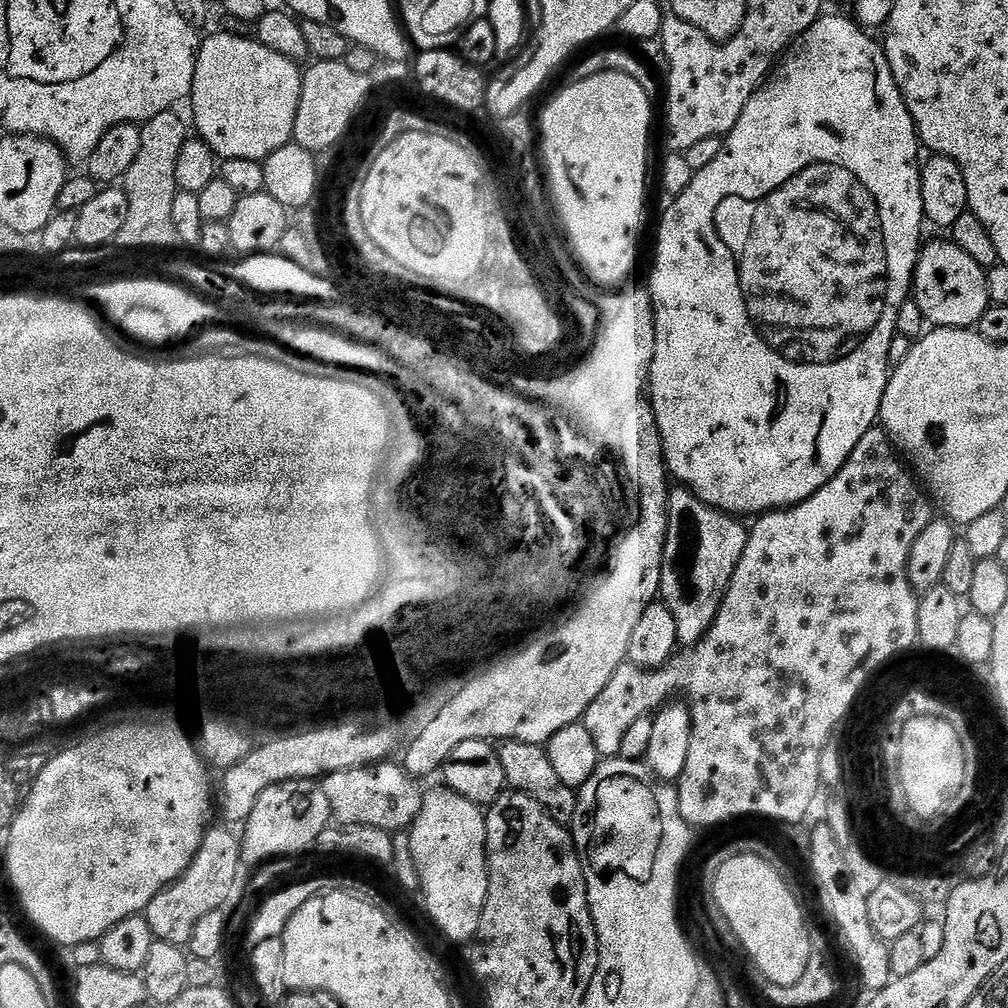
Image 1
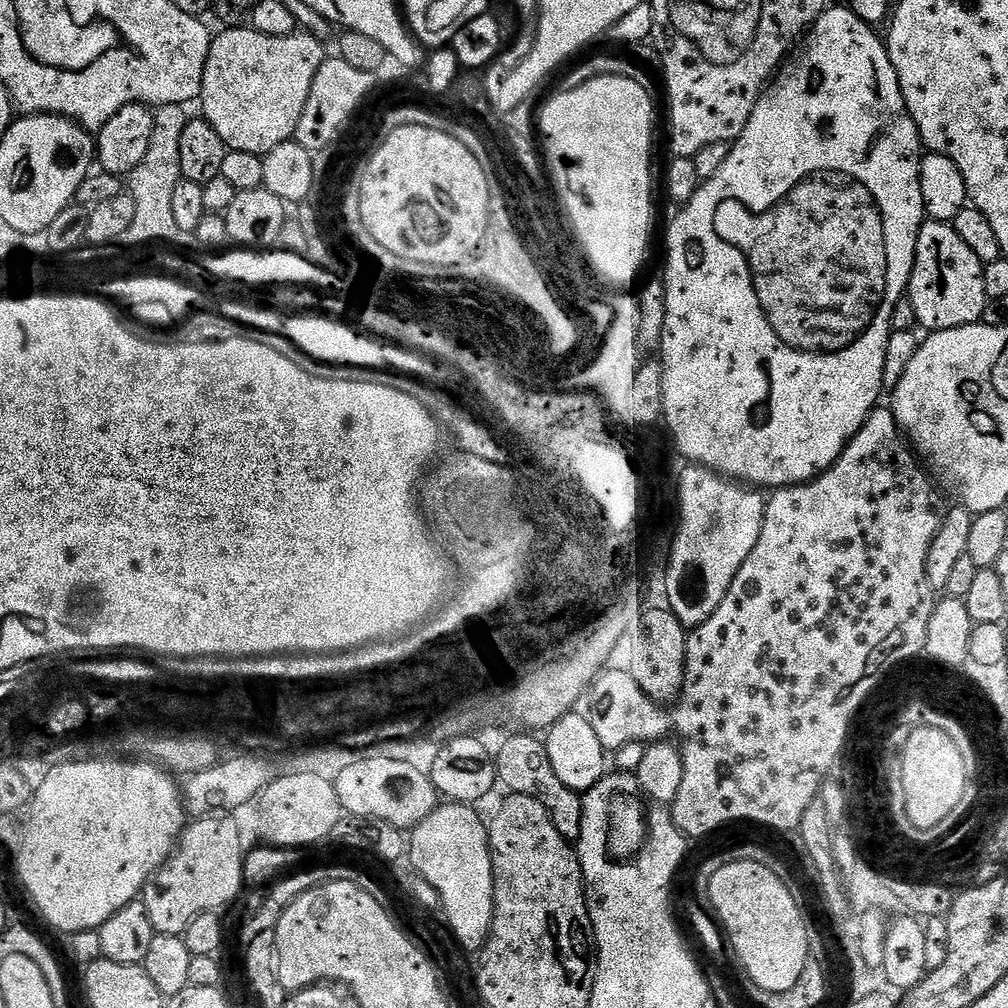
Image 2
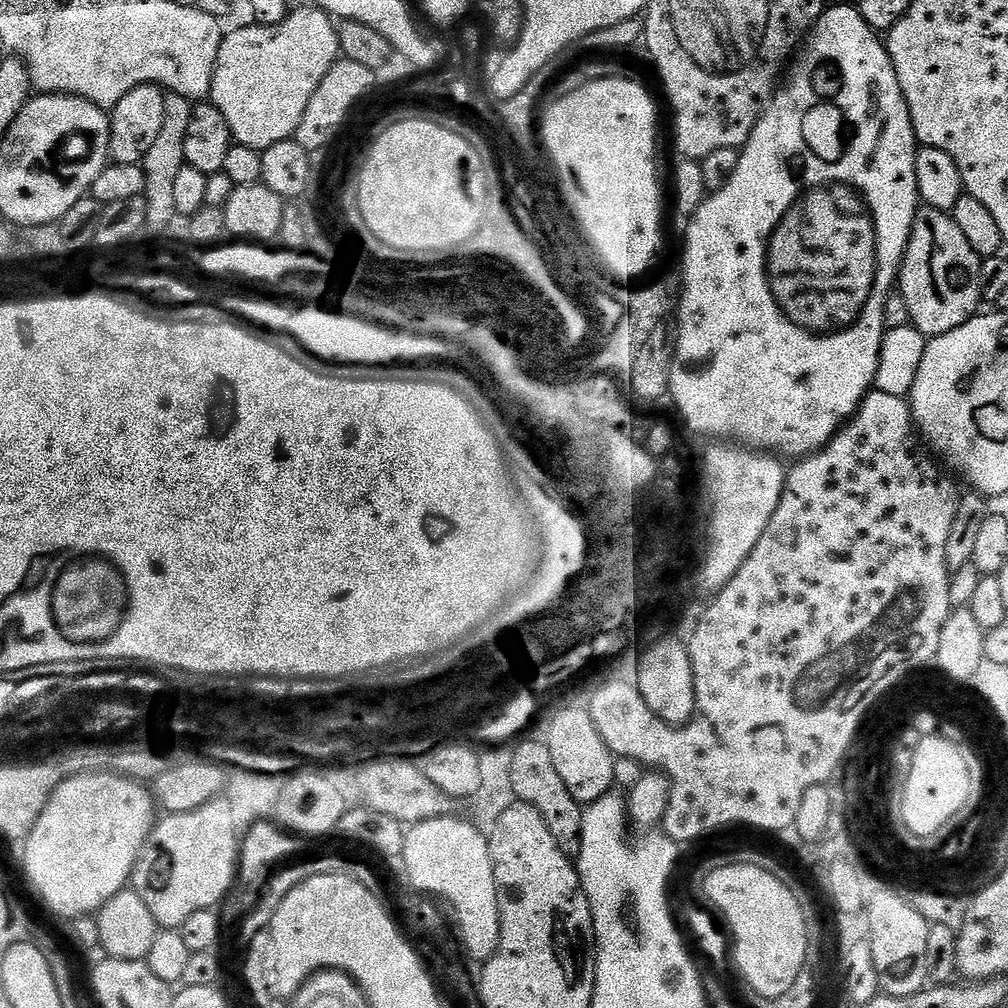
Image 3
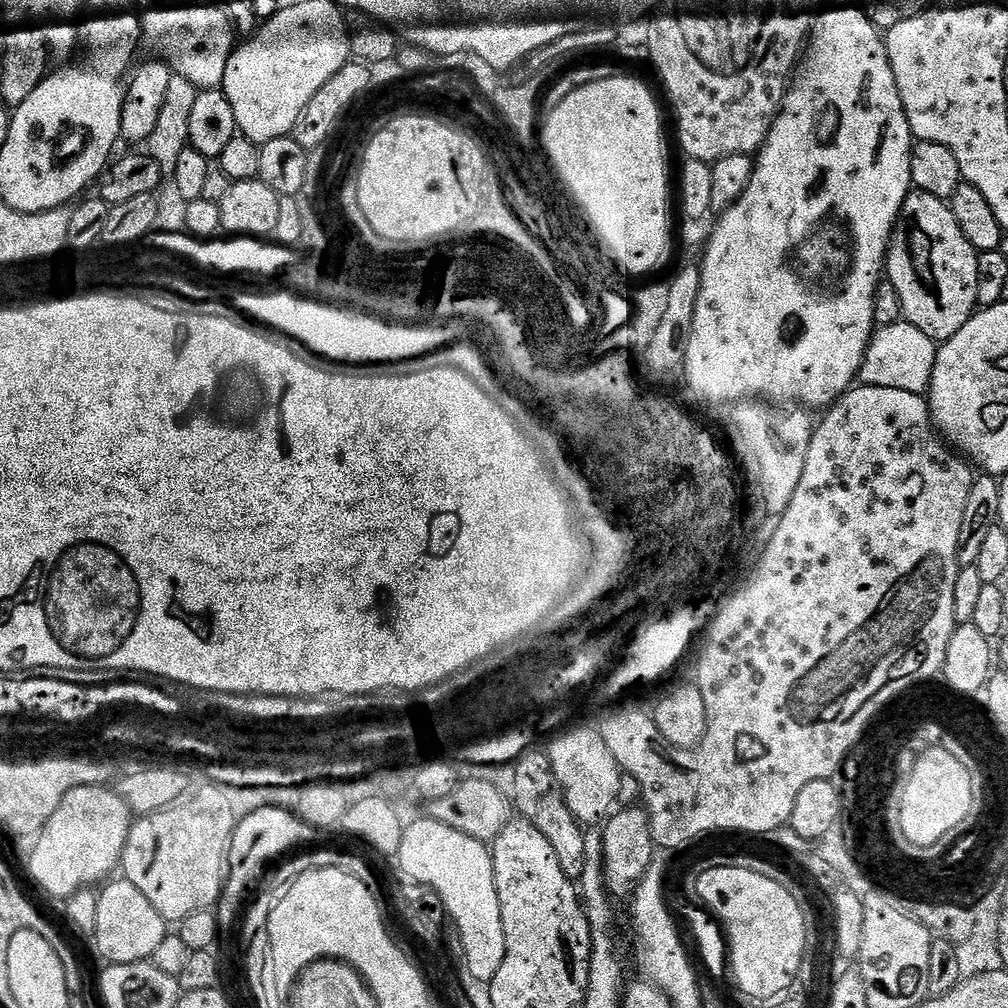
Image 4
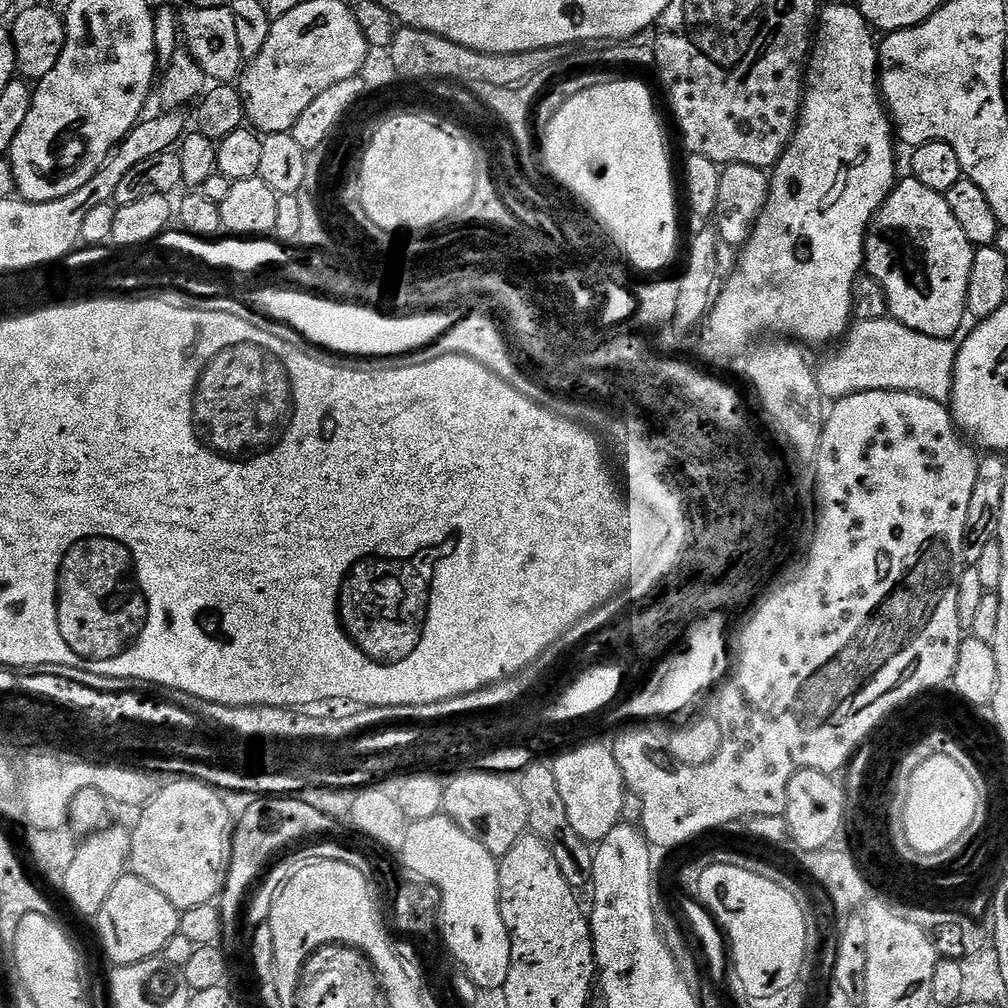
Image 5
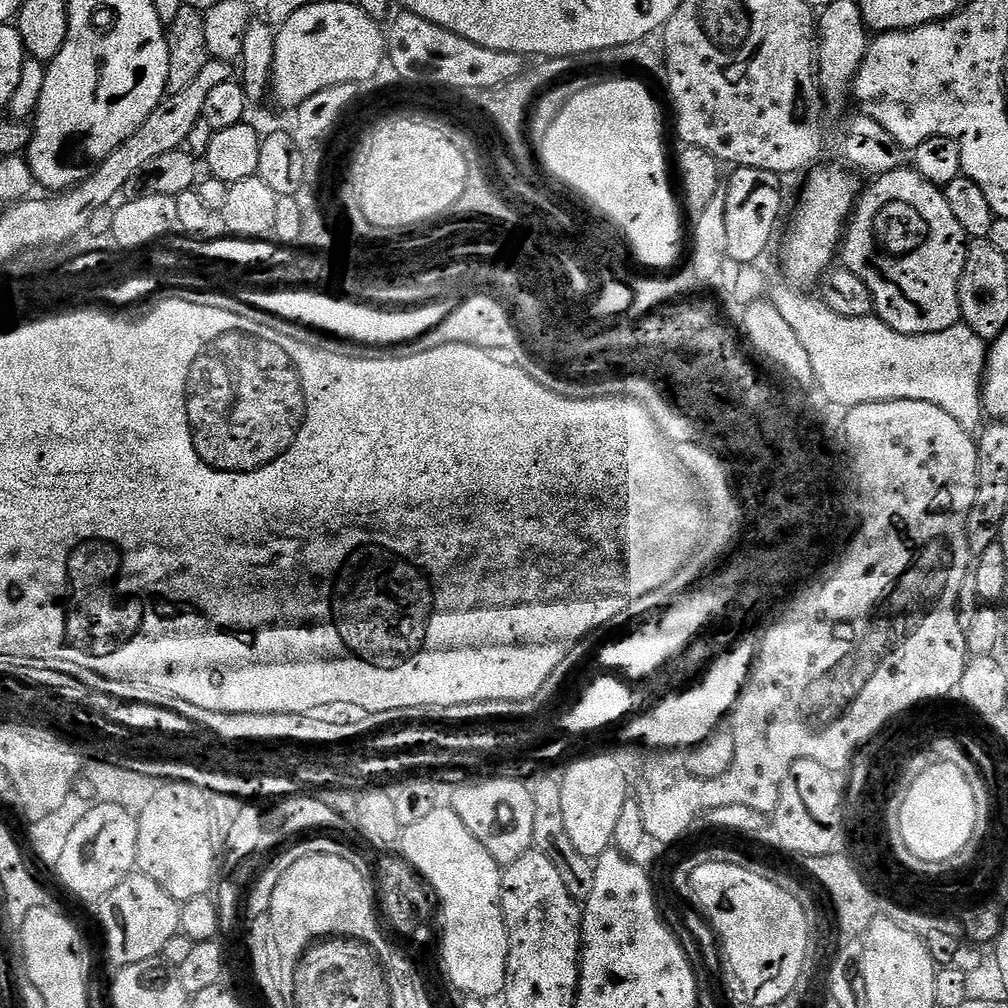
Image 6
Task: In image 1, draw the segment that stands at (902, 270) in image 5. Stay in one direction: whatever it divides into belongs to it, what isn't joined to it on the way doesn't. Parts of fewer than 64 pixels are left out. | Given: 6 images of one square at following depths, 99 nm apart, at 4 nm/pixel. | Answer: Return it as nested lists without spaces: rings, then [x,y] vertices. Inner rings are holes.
[[[951,239],[925,243],[920,250],[914,273],[914,299],[928,319],[937,328],[975,329],[977,322],[990,306],[988,299],[988,273],[966,250],[953,244]]]

